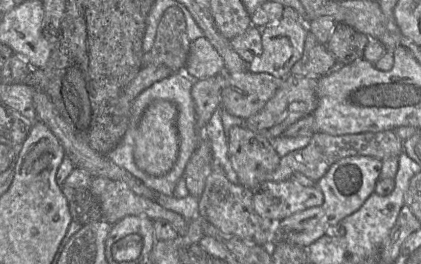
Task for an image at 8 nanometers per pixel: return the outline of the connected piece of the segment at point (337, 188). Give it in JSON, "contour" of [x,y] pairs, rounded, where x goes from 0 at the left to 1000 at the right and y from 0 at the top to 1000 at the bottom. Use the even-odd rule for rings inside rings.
{"contour":[[[879,591],[822,595],[796,614],[751,689],[770,739],[767,773],[705,803],[658,845],[658,913],[679,913],[732,939],[772,890],[774,871],[803,852],[819,822],[848,799],[891,723],[907,640],[907,610]]]}

